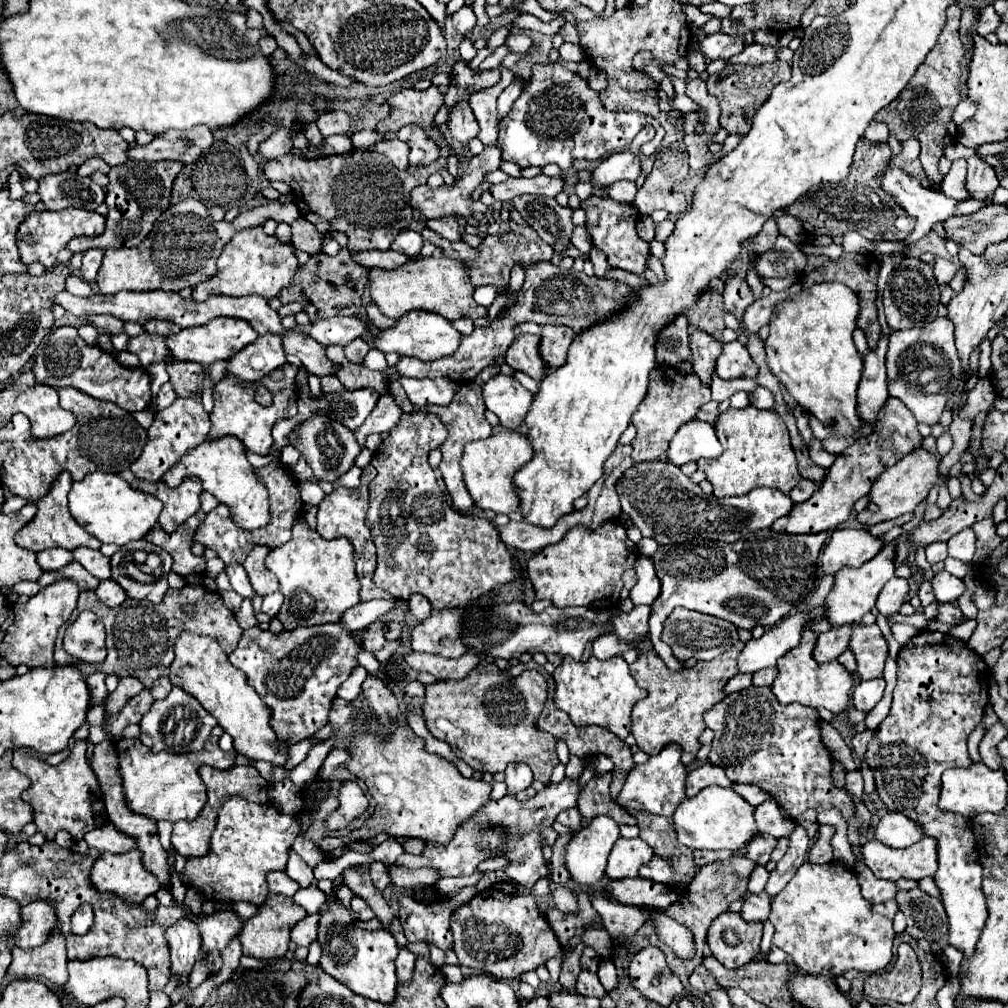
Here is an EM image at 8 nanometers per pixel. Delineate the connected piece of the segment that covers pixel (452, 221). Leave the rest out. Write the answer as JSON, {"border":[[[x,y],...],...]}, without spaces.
{"border":[[[457,217],[427,219],[427,227],[447,241],[461,241],[461,225],[459,225]]]}

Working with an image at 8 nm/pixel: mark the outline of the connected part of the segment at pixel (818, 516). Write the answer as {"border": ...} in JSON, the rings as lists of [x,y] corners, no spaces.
{"border":[[[889,397],[887,403],[881,407],[877,421],[873,423],[873,433],[867,437],[857,439],[851,447],[847,447],[837,461],[831,465],[829,475],[825,477],[821,489],[813,493],[807,501],[797,503],[789,517],[781,517],[781,521],[773,523],[773,531],[779,533],[821,533],[835,529],[843,521],[849,519],[853,505],[857,499],[867,495],[871,491],[871,485],[875,479],[889,467],[893,467],[899,459],[903,459],[907,453],[921,447],[923,435],[917,429],[917,419],[907,409],[907,405],[901,399]]]}

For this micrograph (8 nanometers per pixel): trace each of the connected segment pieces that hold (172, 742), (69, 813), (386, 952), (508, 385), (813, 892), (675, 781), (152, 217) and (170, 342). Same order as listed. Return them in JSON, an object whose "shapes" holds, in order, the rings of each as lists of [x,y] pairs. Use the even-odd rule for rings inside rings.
{"shapes":[[[[173,687],[173,691],[165,699],[153,701],[153,709],[145,713],[139,725],[141,725],[141,741],[153,753],[159,751],[193,753],[203,749],[203,743],[209,737],[211,729],[217,725],[217,721],[201,707],[201,703],[193,695],[185,693],[181,687]]],[[[77,741],[65,761],[51,767],[41,759],[35,759],[19,749],[13,751],[13,767],[31,779],[31,787],[25,789],[23,799],[33,807],[33,823],[47,839],[53,839],[57,831],[71,833],[73,841],[81,841],[87,831],[93,831],[107,823],[103,795],[99,783],[87,763],[85,741]]],[[[323,905],[321,909],[325,913],[321,913],[319,935],[317,935],[323,949],[319,967],[361,997],[381,1001],[381,1003],[393,1003],[397,993],[395,957],[399,953],[395,937],[385,929],[365,931],[365,929],[351,927],[355,917],[343,905],[331,905],[331,907]]],[[[493,375],[483,385],[483,399],[485,407],[493,411],[501,425],[507,429],[519,429],[533,395],[515,379],[507,375]]],[[[837,861],[825,865],[803,863],[795,877],[789,881],[789,885],[773,897],[769,915],[769,921],[775,925],[773,945],[783,949],[795,961],[795,965],[807,975],[821,975],[825,969],[835,977],[851,969],[863,973],[877,973],[887,969],[887,965],[893,959],[893,939],[895,939],[893,917],[897,911],[899,905],[895,899],[877,905],[869,903],[861,895],[861,885],[855,871],[843,867],[841,863]]],[[[665,745],[665,749],[661,749],[661,753],[649,757],[641,765],[633,765],[633,769],[629,771],[625,785],[617,797],[617,803],[623,809],[637,809],[637,811],[653,813],[653,815],[671,817],[673,811],[677,809],[677,805],[681,803],[681,799],[685,797],[685,777],[687,777],[687,769],[681,763],[681,747]]],[[[127,161],[127,165],[117,165],[109,171],[109,185],[105,203],[109,205],[107,213],[107,229],[103,235],[93,237],[93,247],[109,249],[109,247],[135,247],[139,245],[151,231],[153,223],[159,215],[171,205],[173,183],[183,165],[177,161]]],[[[217,317],[205,325],[181,329],[177,335],[167,337],[167,347],[177,361],[195,361],[195,363],[211,365],[211,363],[229,359],[231,355],[235,355],[237,351],[241,351],[245,345],[253,343],[255,339],[257,339],[257,331],[247,321],[243,319],[233,321],[231,317]]]]}

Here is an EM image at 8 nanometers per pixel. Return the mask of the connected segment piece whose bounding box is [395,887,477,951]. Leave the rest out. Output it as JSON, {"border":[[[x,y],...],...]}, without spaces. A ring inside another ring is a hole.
{"border":[[[465,887],[461,893],[457,893],[453,899],[447,899],[443,903],[419,903],[413,897],[409,897],[405,891],[397,893],[397,905],[399,915],[403,919],[403,933],[407,941],[425,941],[439,949],[449,949],[453,943],[453,935],[449,929],[449,915],[463,903],[467,903],[473,893],[477,893],[475,887]]]}

